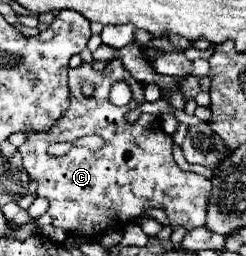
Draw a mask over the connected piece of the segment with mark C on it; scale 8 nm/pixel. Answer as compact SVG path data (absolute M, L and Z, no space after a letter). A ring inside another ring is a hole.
M120 60L108 62L108 66L102 72L96 72L92 64L80 64L78 68L68 70L70 80L70 108L66 116L50 128L50 132L30 132L24 146L20 146L20 154L24 158L24 168L28 170L28 176L38 182L38 196L44 196L50 200L50 216L54 218L54 226L66 230L70 236L80 238L98 238L106 230L124 230L132 218L142 214L148 208L162 208L168 214L170 226L184 226L186 230L204 226L206 222L206 204L210 196L210 180L194 174L194 172L182 172L178 164L172 158L172 136L164 134L160 128L158 116L142 114L136 124L126 124L124 114L130 112L134 106L144 102L144 86L136 82L120 64ZM92 80L96 84L96 94L92 98L84 98L80 92L80 82ZM124 80L132 88L132 102L124 108L118 108L110 102L110 88L114 82ZM86 134L100 134L104 138L104 146L96 152L80 146L72 146L68 154L60 158L52 158L46 150L52 142L76 142L80 136Z

